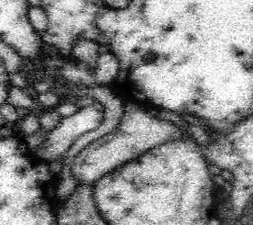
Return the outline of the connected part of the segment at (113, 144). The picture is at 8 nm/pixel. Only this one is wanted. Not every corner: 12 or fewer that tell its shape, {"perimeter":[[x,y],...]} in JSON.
{"perimeter":[[125,103],[115,132],[72,158],[77,184],[169,141],[192,140],[183,125]]}

